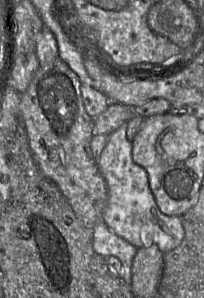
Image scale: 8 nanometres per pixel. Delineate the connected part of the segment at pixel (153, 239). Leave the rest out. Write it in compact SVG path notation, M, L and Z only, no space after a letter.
M127 123L110 133L97 158L98 169L106 181L108 200L102 221L119 237L136 248L157 245L162 253L176 248L184 238L182 216L163 214L151 192L146 170L132 159L132 141L126 136Z

